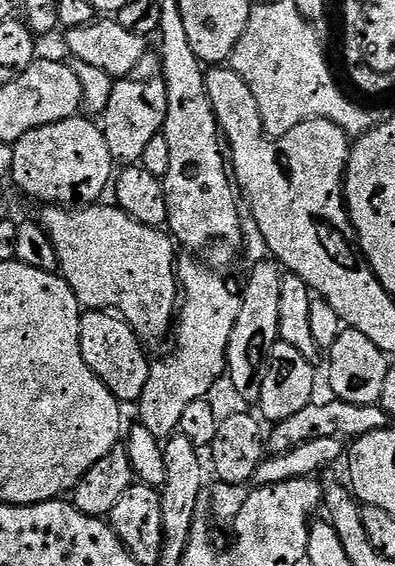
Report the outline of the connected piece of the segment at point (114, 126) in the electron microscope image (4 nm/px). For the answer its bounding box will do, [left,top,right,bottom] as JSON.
[102,77,167,165]

